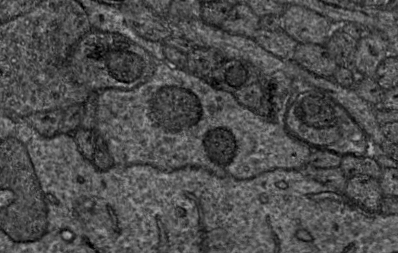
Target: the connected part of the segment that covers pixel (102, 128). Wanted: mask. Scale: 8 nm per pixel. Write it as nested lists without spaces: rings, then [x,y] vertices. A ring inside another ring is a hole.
[[[166,61],[158,62],[152,77],[145,83],[131,89],[121,90],[108,88],[98,92],[96,103],[95,133],[106,144],[108,152],[117,167],[127,167],[137,164],[149,164],[163,171],[178,170],[187,166],[203,168],[219,177],[234,177],[236,179],[250,179],[261,173],[282,168],[301,169],[308,163],[312,147],[288,133],[286,127],[280,126],[273,119],[261,117],[255,111],[241,105],[232,93],[216,89],[208,84],[204,78],[189,73],[187,70],[177,69]]]

